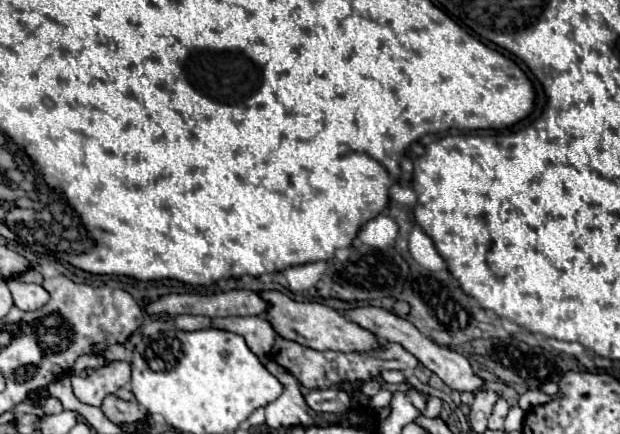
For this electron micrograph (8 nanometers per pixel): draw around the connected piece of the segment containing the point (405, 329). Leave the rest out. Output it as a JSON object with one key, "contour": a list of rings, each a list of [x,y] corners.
{"contour":[[[362,306],[362,308],[348,310],[348,316],[352,318],[352,322],[360,324],[362,328],[372,330],[372,334],[376,334],[380,340],[388,340],[388,342],[396,342],[396,344],[404,346],[412,356],[418,358],[420,364],[424,364],[428,370],[432,370],[434,374],[438,374],[450,388],[454,388],[458,392],[462,392],[462,390],[464,392],[474,392],[474,390],[478,390],[482,386],[482,380],[472,372],[470,362],[468,362],[466,356],[434,344],[430,338],[426,338],[424,334],[420,334],[412,322],[408,322],[404,318],[398,318],[398,316],[394,316],[388,310],[374,308],[374,306]]]}

